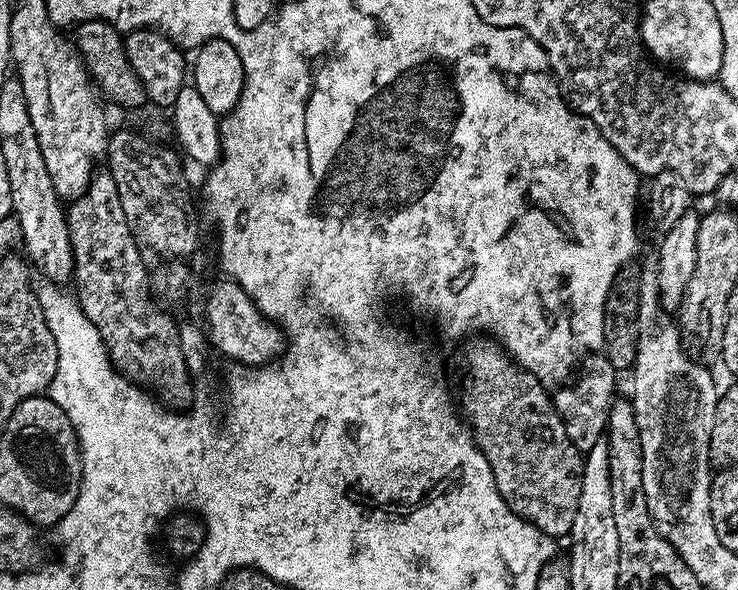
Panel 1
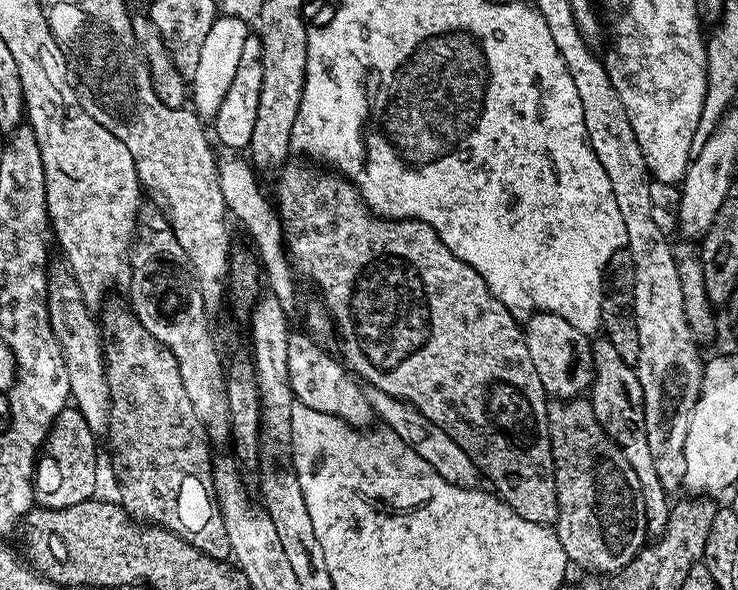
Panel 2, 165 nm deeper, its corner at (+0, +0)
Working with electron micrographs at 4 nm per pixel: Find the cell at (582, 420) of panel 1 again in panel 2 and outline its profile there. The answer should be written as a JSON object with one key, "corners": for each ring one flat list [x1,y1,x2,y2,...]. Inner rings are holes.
{"corners":[[533,312,522,324,526,350,530,350,530,362,538,370,538,378,549,397,557,400,574,400,583,397,592,387,592,345,589,333,578,330,558,314]]}

